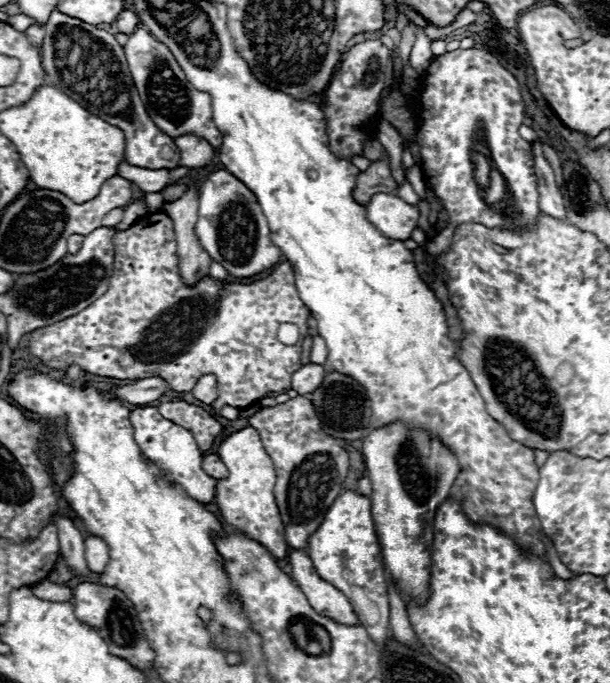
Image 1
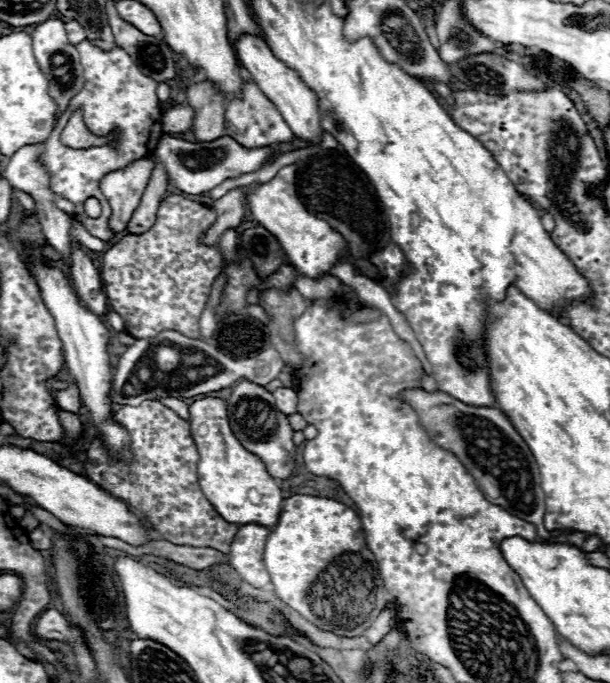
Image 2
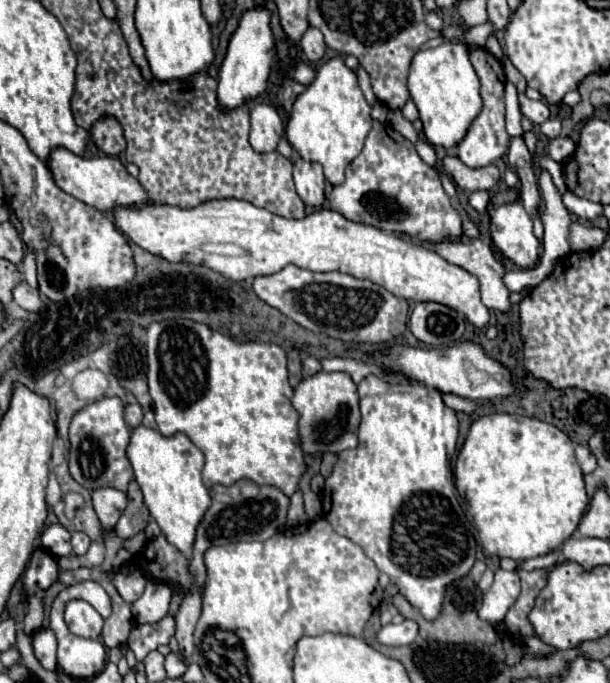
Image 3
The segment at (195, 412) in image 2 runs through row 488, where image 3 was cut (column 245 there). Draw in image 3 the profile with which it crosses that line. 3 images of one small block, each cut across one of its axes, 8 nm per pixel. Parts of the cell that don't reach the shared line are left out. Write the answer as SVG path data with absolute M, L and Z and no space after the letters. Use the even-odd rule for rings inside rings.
M212 200L192 210L150 204L142 210L116 208L116 226L140 248L168 262L206 266L230 280L248 280L280 272L288 264L312 272L344 272L376 282L388 292L414 300L438 302L462 312L476 328L490 322L490 310L480 300L480 282L468 270L450 264L434 250L418 246L392 232L346 220L334 210L314 210L300 220L276 216L244 200Z

